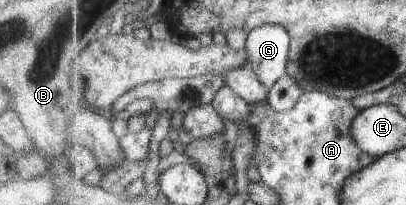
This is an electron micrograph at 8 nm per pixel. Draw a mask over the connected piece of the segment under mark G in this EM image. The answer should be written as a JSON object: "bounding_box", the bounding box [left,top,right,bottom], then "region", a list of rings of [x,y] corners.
{"bounding_box":[246,23,290,92],"region":[[[266,23],[248,33],[246,39],[246,52],[248,52],[248,64],[246,68],[254,70],[260,80],[270,88],[268,92],[276,86],[276,82],[287,73],[289,63],[290,34],[282,26]]]}

